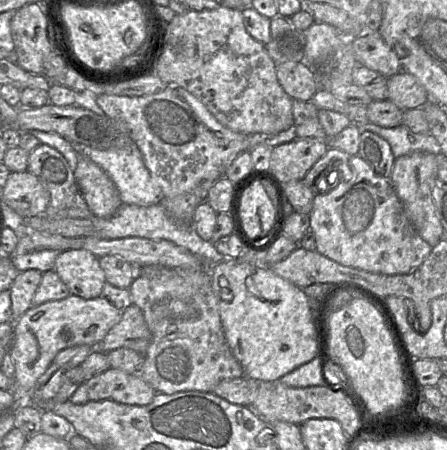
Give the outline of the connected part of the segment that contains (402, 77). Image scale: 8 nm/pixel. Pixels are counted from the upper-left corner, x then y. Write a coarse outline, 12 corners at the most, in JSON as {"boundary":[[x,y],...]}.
{"boundary":[[400,71],[388,78],[388,100],[402,110],[430,96],[418,79]]}

